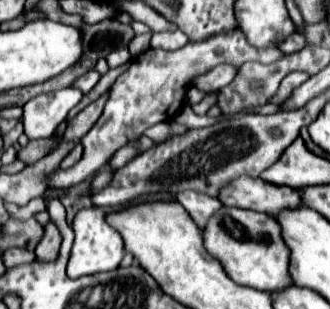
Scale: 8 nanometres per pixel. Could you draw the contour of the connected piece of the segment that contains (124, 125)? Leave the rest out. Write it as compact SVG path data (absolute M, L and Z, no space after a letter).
M236 30L234 34L220 34L220 36L208 38L206 42L190 42L184 48L174 52L166 52L160 48L146 50L144 54L132 58L128 70L122 72L114 82L102 116L90 128L90 132L82 138L84 154L80 162L76 162L72 168L66 168L66 170L56 168L54 172L50 172L46 176L48 188L70 188L84 182L86 178L94 176L102 166L108 164L110 154L114 154L118 148L130 142L136 142L146 128L158 122L170 122L184 104L186 90L190 86L190 76L205 74L218 64L234 64L240 68L246 60L258 60L262 64L270 64L284 56L286 54L276 50L276 46L260 48L260 50L250 46L242 30Z

